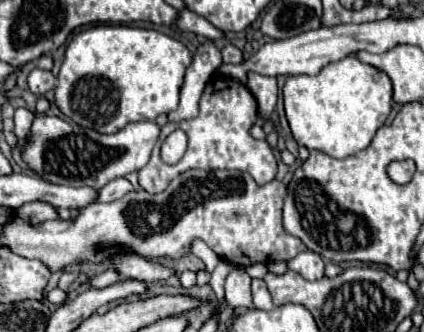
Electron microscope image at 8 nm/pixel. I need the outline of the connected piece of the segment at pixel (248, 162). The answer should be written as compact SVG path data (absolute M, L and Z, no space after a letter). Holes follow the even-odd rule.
M219 73L215 79L211 79L203 91L203 97L199 101L199 115L195 119L185 119L181 123L167 123L161 129L159 141L155 143L153 155L149 163L139 171L139 185L147 193L161 193L167 189L167 185L183 171L187 169L205 169L205 171L217 171L217 169L239 169L249 173L257 185L269 183L277 173L277 161L273 157L271 147L265 141L257 141L251 137L251 127L257 119L257 99L253 93L239 81ZM175 129L187 131L189 147L179 163L167 165L163 163L159 151L163 139L173 133Z

